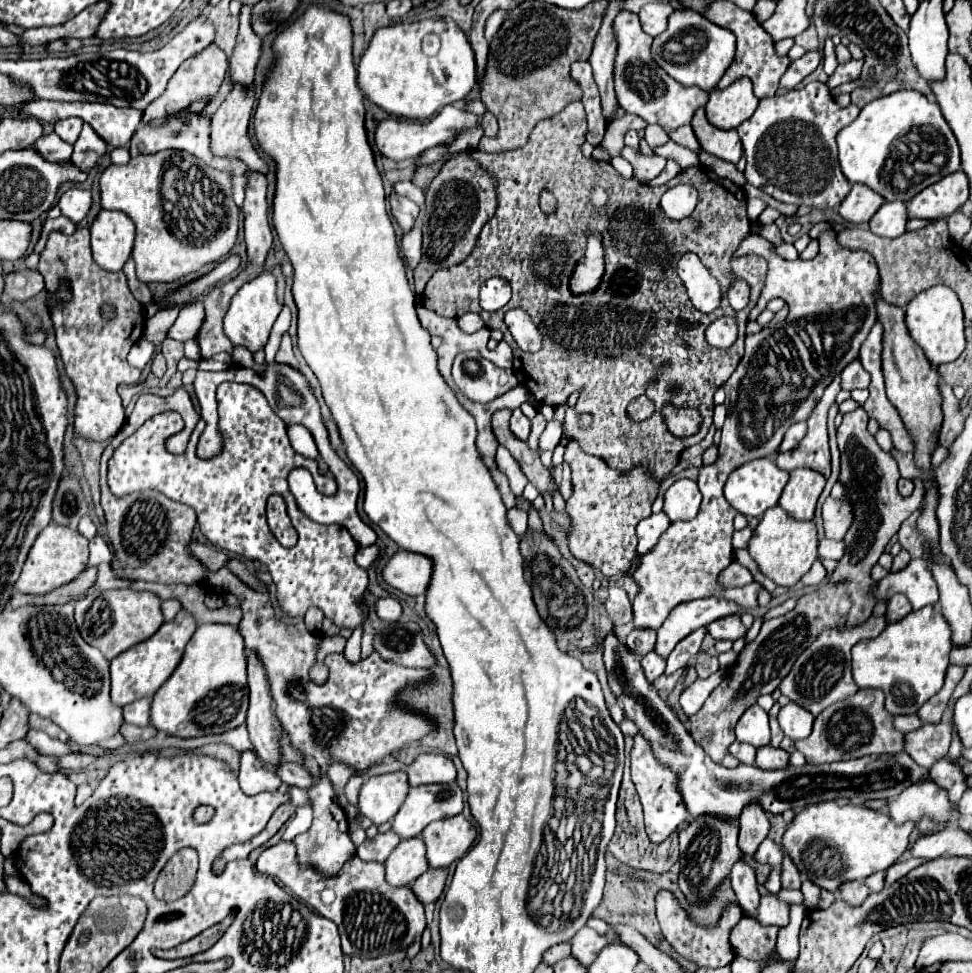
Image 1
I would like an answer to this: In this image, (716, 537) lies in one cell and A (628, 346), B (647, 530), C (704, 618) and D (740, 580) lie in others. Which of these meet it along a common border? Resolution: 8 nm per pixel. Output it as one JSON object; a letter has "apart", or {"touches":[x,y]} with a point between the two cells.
{"A":{"touches":[765,278]},"B":{"touches":[657,540]},"C":{"touches":[701,598]},"D":{"touches":[731,587]}}

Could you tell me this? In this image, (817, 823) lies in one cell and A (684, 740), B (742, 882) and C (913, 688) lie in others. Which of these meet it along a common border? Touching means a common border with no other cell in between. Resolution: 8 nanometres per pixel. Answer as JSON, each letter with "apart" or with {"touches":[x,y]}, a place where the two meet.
{"A":{"touches":[832,800]},"B":"apart","C":"apart"}

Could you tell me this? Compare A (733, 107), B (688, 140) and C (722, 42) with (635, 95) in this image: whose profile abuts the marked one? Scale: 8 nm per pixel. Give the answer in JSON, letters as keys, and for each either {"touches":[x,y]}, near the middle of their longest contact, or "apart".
{"A":{"touches":[708,99]},"B":{"touches":[679,127]},"C":{"touches":[669,75]}}

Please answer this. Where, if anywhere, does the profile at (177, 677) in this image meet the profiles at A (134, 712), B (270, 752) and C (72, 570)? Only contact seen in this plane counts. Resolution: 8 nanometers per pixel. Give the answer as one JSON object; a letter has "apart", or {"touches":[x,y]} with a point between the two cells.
{"A":{"touches":[150,710]},"B":{"touches":[247,687]},"C":"apart"}

